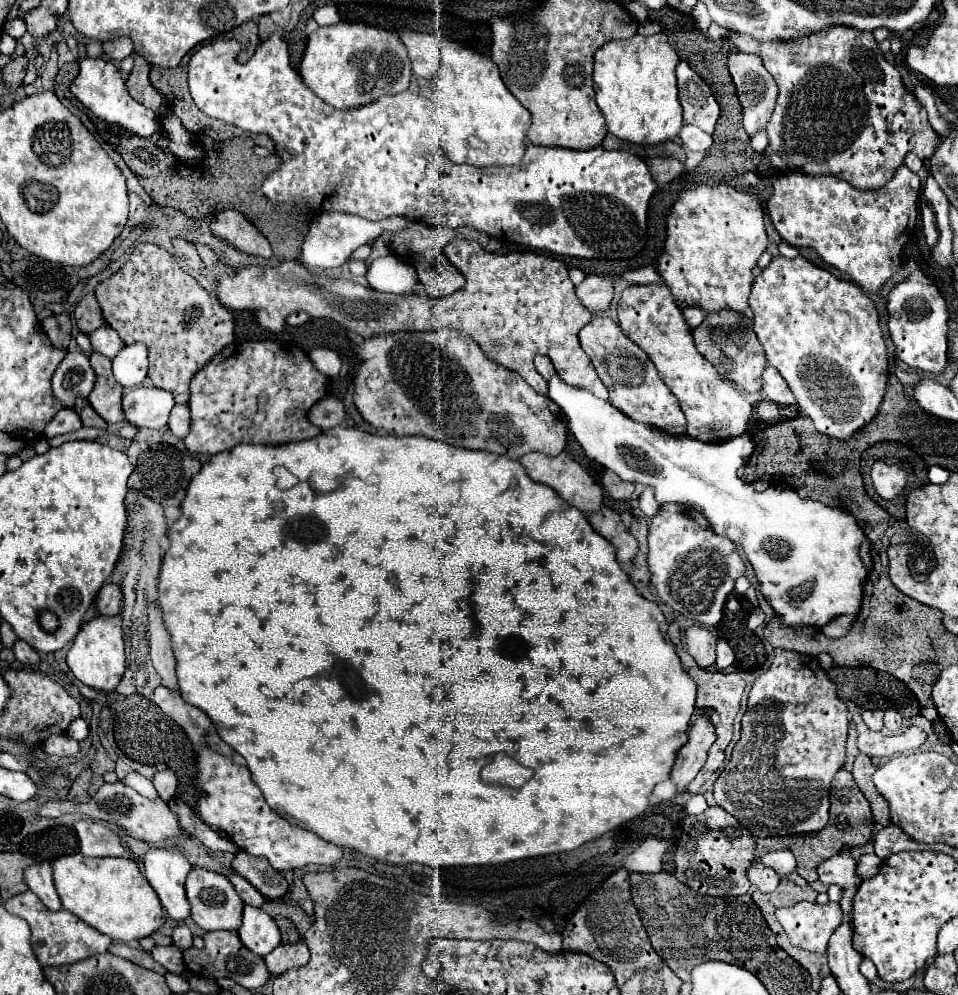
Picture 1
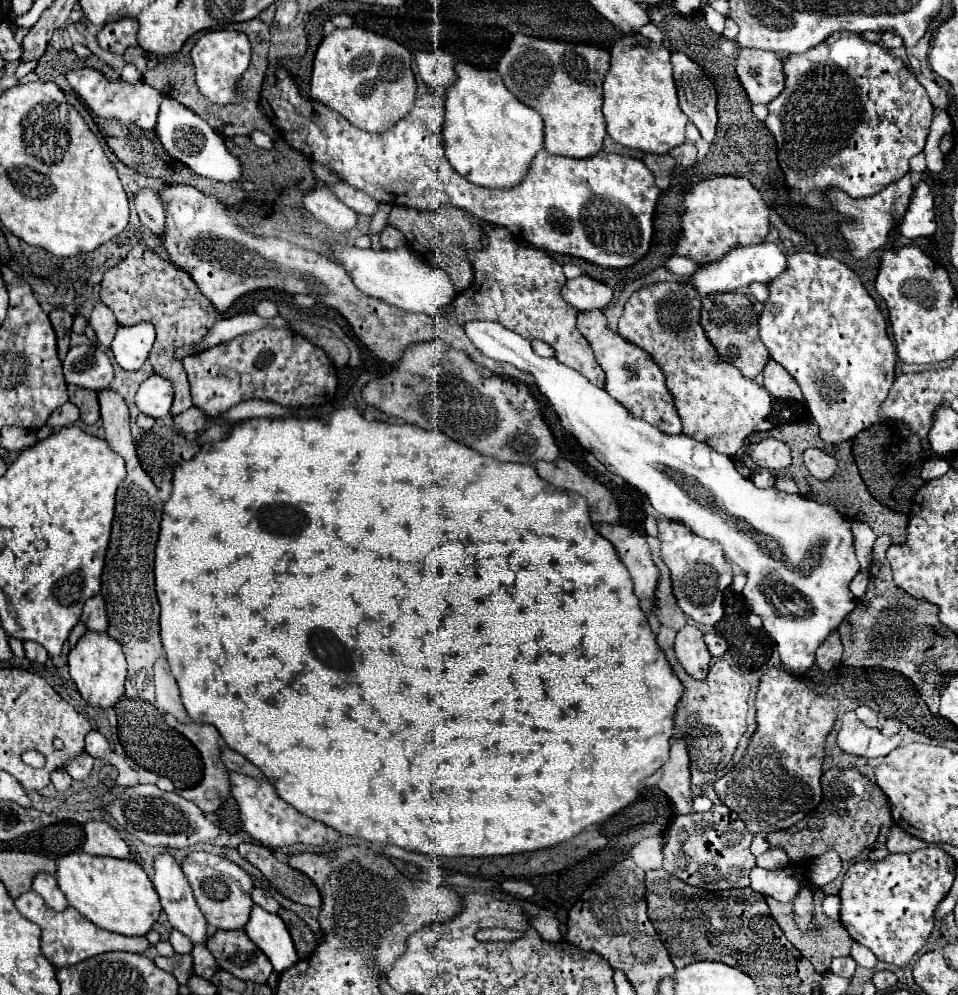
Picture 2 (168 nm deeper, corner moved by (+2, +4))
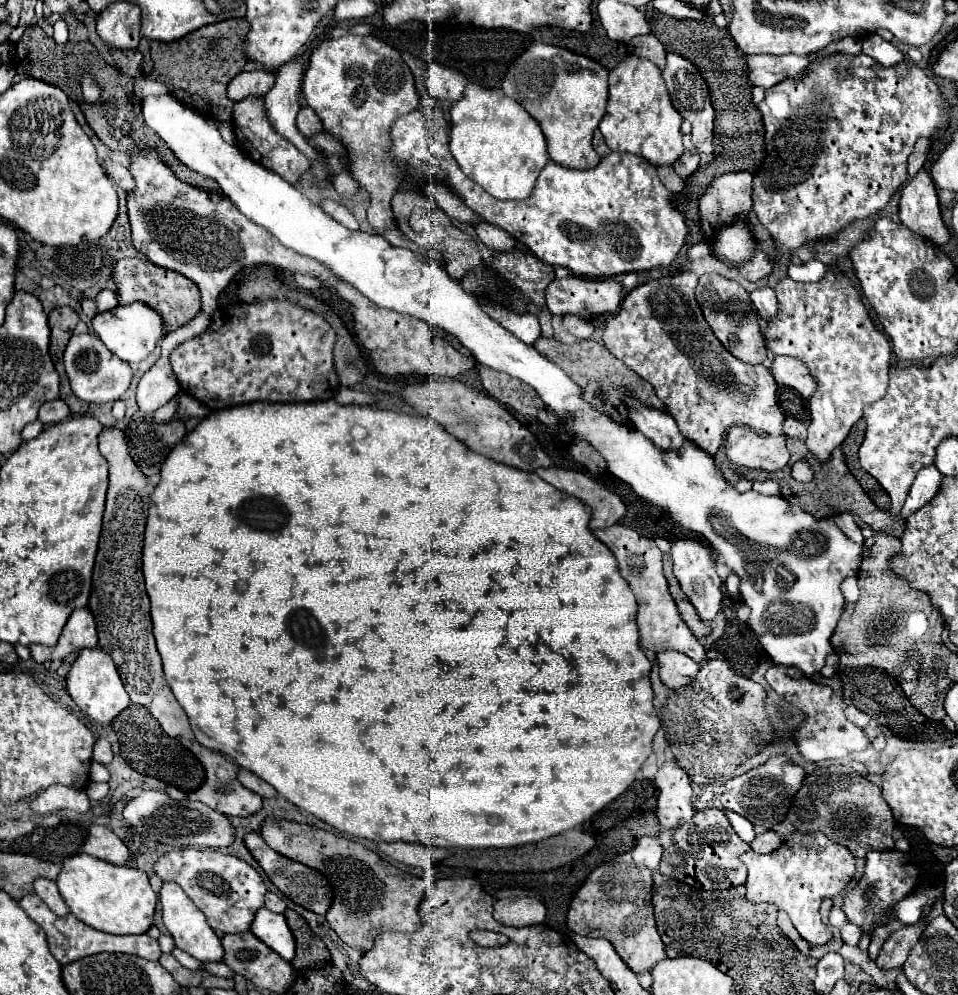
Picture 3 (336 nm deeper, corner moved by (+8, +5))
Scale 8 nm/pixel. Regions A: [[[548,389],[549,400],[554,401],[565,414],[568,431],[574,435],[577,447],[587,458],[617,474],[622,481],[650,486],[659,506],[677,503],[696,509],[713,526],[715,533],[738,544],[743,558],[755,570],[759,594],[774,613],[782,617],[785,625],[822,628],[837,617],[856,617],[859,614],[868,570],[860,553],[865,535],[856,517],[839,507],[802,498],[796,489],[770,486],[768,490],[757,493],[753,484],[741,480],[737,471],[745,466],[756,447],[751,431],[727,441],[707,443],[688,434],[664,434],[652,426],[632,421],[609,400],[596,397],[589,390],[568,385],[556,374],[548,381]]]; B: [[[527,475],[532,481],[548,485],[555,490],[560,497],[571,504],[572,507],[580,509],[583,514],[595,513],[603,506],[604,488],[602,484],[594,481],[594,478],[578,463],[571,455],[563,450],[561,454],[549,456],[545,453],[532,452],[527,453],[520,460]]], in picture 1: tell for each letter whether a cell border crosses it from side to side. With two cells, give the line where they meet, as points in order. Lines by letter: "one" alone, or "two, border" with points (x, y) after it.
A: one
B: one

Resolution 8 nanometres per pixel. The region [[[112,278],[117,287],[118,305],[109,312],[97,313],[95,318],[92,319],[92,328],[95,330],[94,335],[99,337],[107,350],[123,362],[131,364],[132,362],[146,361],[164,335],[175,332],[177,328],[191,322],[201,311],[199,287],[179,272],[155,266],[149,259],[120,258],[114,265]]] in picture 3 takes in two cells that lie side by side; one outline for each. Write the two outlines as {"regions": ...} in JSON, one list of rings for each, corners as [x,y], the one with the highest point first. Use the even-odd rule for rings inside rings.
{"regions":[[[[138,257],[120,258],[114,265],[113,282],[117,287],[118,306],[141,302],[157,312],[164,324],[164,335],[175,332],[187,322],[191,322],[201,311],[199,287],[179,272],[155,266],[149,259]]],[[[134,302],[127,306],[117,305],[109,312],[97,313],[92,323],[94,335],[99,337],[107,350],[129,364],[146,361],[164,337],[164,324],[161,316],[141,302]]]]}

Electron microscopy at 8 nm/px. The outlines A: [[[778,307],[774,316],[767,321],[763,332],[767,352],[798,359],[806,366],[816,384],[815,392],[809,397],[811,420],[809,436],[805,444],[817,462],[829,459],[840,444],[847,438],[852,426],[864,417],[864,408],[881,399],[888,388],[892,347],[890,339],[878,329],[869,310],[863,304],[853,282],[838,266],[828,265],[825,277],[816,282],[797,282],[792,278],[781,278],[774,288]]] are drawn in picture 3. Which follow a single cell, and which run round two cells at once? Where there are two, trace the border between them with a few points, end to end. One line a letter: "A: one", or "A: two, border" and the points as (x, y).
A: one

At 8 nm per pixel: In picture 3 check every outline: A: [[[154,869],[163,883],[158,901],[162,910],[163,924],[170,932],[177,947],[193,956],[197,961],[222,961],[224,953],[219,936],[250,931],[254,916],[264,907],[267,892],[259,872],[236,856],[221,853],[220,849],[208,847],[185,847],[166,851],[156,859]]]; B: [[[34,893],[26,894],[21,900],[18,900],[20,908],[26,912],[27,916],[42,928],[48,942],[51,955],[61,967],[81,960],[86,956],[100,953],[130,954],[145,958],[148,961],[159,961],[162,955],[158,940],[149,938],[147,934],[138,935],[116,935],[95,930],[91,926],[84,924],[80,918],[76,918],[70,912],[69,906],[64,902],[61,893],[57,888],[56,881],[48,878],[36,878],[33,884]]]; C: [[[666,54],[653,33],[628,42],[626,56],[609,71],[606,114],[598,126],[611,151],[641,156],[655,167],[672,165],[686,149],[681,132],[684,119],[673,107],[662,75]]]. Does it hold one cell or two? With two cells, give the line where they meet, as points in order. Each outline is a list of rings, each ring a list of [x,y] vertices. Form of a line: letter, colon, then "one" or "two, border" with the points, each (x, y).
A: two, border (163, 881), (174, 881), (204, 916), (206, 922), (219, 935)
B: two, border (33, 893), (54, 913), (64, 915), (69, 910)
C: two, border (627, 53), (632, 52), (650, 59), (661, 69)

